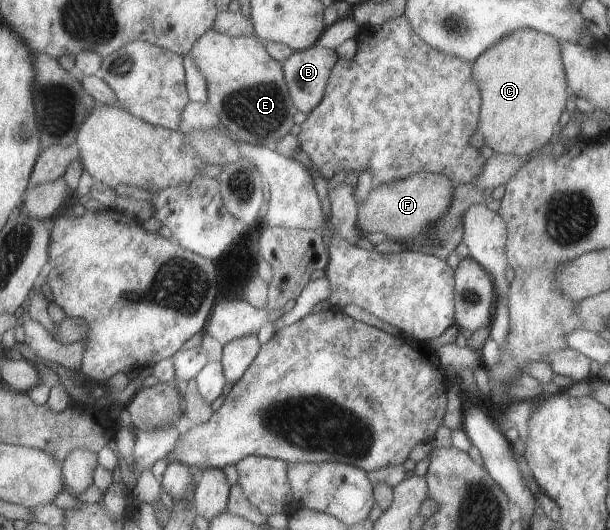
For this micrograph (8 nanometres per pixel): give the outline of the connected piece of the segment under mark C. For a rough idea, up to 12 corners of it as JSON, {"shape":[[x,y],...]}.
{"shape":[[557,39],[480,54],[478,131],[498,153],[551,140],[568,99]]}

